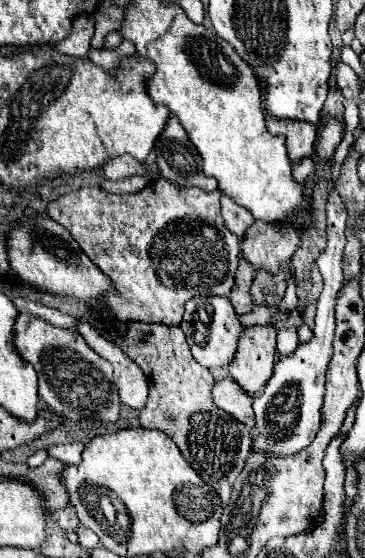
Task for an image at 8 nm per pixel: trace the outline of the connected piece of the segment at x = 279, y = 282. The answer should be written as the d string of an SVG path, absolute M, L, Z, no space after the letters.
M284 266L284 270L280 274L264 274L264 272L256 272L254 284L252 284L252 298L254 304L266 304L266 306L278 306L284 292L286 292L286 280L288 280L288 268Z

